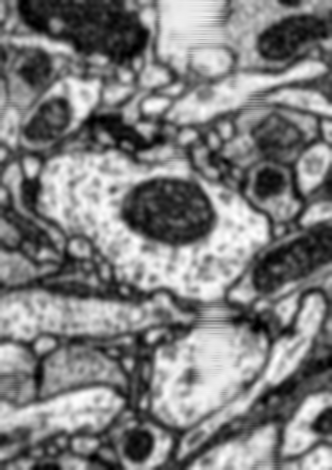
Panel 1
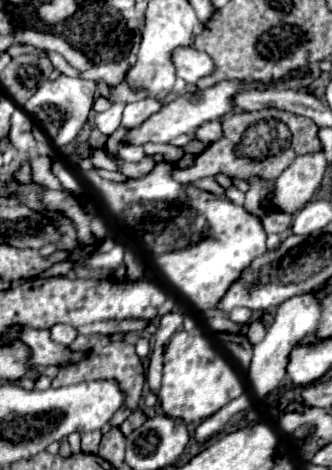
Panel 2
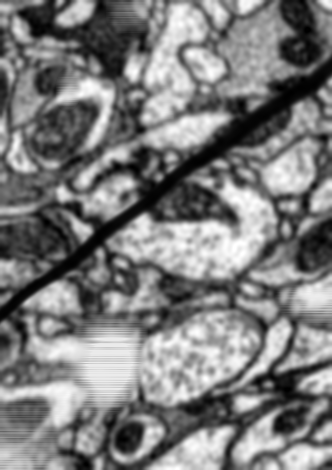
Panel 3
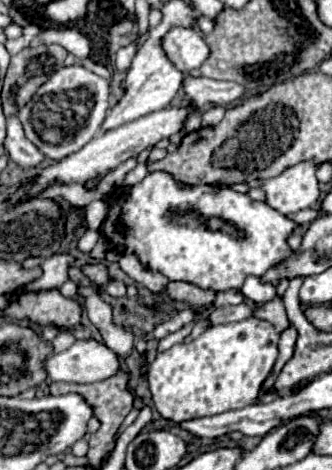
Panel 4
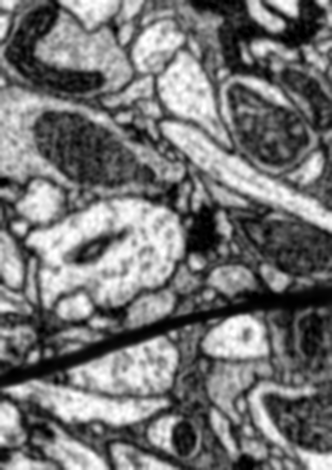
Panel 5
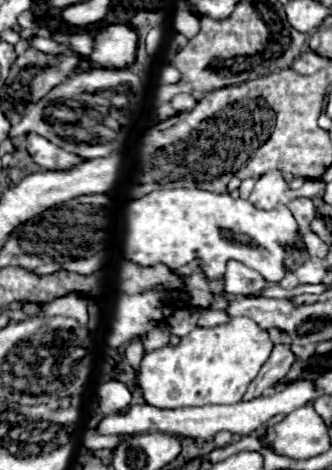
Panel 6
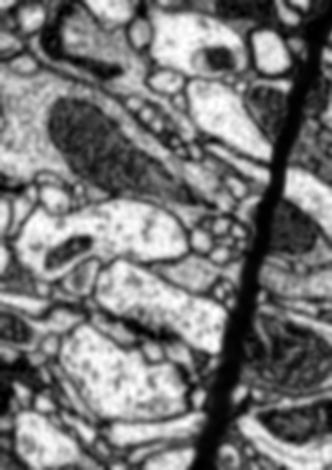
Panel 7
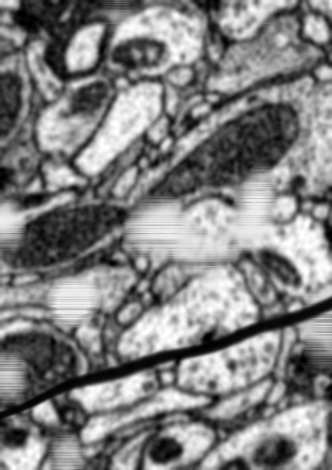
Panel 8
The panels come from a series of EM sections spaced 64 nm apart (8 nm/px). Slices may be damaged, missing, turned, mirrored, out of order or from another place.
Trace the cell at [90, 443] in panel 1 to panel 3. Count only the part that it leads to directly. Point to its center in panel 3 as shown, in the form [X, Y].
[65, 439]

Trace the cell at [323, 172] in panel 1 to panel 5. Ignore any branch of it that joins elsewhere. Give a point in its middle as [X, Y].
[42, 203]

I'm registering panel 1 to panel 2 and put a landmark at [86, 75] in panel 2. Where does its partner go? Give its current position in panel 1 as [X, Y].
[98, 67]

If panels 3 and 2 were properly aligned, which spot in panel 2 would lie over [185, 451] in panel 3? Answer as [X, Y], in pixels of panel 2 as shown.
[212, 460]

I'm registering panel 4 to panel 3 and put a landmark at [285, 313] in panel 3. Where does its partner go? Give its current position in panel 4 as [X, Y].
[294, 313]

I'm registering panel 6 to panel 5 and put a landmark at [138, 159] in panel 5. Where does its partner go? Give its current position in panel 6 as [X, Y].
[165, 152]

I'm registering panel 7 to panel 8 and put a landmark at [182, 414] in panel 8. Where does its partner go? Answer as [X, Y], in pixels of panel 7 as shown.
[174, 440]

